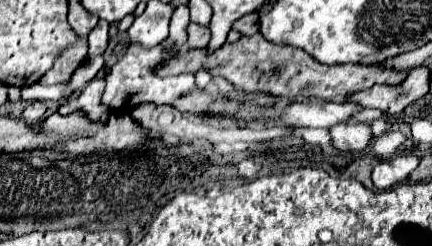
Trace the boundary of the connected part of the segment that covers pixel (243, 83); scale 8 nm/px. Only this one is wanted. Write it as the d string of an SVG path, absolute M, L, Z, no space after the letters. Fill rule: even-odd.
M256 33L250 37L240 37L236 43L224 43L218 51L212 55L206 55L206 51L194 51L184 49L176 59L170 59L166 65L158 69L162 77L168 75L180 75L180 73L196 73L198 69L206 67L212 77L224 77L230 81L236 89L242 91L256 91L266 93L272 97L286 97L286 99L326 99L326 101L346 101L350 95L370 89L372 85L400 85L408 71L398 71L392 67L384 67L382 63L376 65L334 65L326 67L322 63L314 63L310 55L304 51L298 51L296 47L274 47L274 43L266 43L266 39Z

